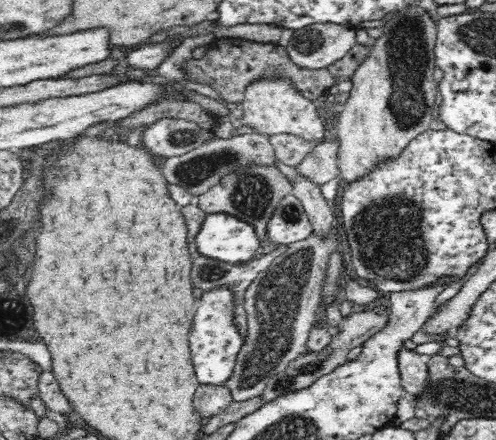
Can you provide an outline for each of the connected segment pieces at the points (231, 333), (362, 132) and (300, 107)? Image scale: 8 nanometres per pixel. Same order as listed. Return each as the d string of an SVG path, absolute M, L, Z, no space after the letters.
M226 286L202 293L200 308L194 316L194 326L190 334L190 348L192 348L192 360L196 368L198 382L202 385L212 385L215 388L226 388L230 375L233 373L238 353L243 345L243 338L233 323L235 316L235 302L233 292Z
M420 4L411 7L406 7L402 11L394 11L386 15L386 20L383 19L385 25L381 28L383 32L377 39L370 40L373 45L371 46L372 54L370 58L366 58L364 62L360 63L360 66L355 70L355 73L350 77L353 87L349 92L349 97L343 104L342 110L339 112L337 118L337 124L335 125L335 136L339 139L338 149L338 164L341 184L349 185L354 181L360 180L367 174L370 174L380 163L385 163L390 159L397 159L401 157L403 150L412 142L419 134L422 134L425 130L430 128L430 122L432 121L432 107L435 105L436 94L438 85L436 79L434 79L434 68L436 66L435 61L435 42L437 41L437 23L434 20L434 16L430 15L425 9L420 7Z
M262 79L250 84L240 102L244 114L240 120L233 119L236 127L250 126L254 132L266 136L294 134L306 140L320 143L324 139L326 125L318 115L311 100L304 98L294 85L282 79Z

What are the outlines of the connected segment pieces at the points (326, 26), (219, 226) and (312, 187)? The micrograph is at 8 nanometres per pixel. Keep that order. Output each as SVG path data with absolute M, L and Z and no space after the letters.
M332 23L311 24L294 31L285 50L296 66L320 70L342 60L356 44L355 38L353 27Z
M208 213L194 238L199 254L230 265L252 261L260 239L254 227L228 213Z
M282 165L280 171L285 179L292 183L293 195L300 200L306 209L310 222L312 223L314 234L328 234L332 222L334 222L334 212L328 207L326 198L320 191L320 184L310 180L305 174L298 170L297 166Z

